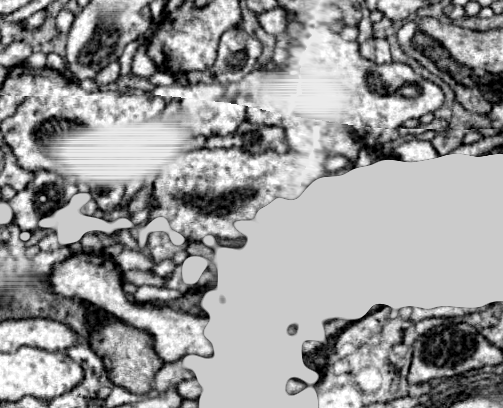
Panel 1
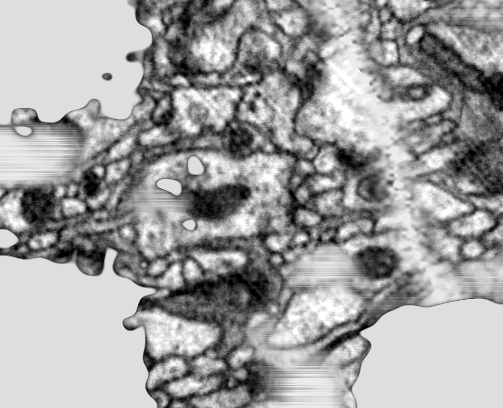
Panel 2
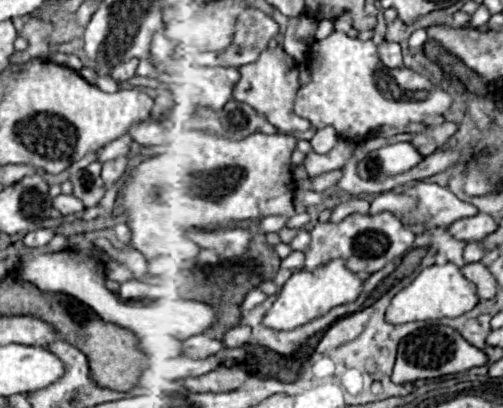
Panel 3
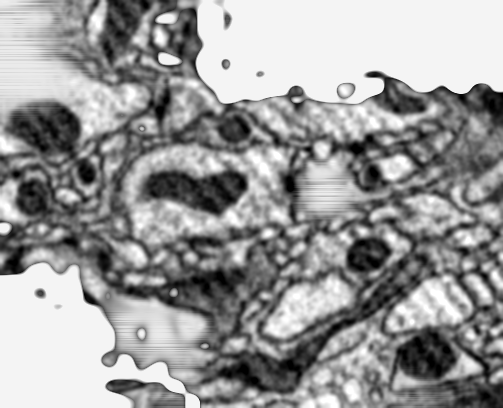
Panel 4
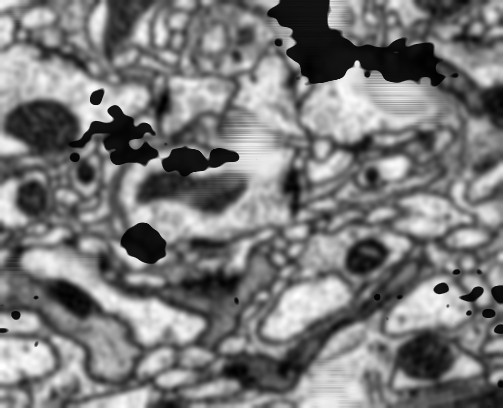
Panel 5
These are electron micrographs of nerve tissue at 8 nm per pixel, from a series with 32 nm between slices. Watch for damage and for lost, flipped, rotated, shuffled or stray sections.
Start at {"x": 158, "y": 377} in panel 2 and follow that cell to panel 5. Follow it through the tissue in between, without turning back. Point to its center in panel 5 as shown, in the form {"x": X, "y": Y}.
{"x": 162, "y": 358}

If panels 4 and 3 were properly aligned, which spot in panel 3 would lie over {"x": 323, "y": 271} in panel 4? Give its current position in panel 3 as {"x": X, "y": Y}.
{"x": 324, "y": 262}

